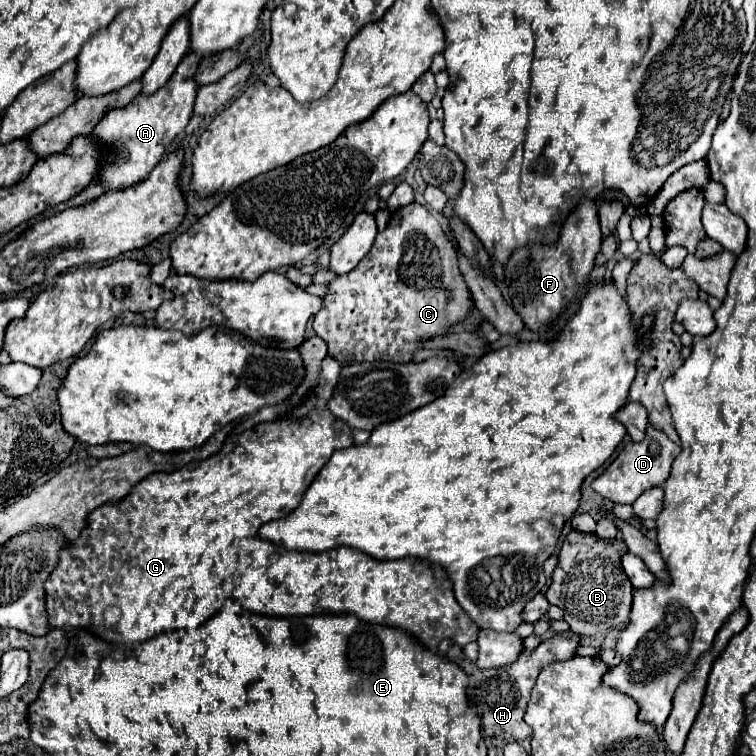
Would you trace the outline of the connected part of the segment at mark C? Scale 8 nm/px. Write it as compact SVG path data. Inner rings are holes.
M410 203L406 207L400 207L398 211L392 213L390 217L390 223L384 231L380 231L376 235L376 241L372 245L372 249L368 251L368 255L350 271L350 273L344 273L344 275L336 275L330 285L328 285L328 291L324 295L324 307L314 315L314 331L318 337L322 337L326 343L328 343L328 353L330 355L336 355L336 359L340 359L340 363L356 363L356 361L394 361L394 363L408 363L412 361L412 355L414 351L418 349L418 341L424 339L424 337L432 337L432 335L440 335L448 325L456 323L456 321L462 321L470 311L470 299L468 299L468 287L460 275L460 269L458 269L458 255L452 247L452 243L448 241L442 225L436 221L436 217L420 203Z

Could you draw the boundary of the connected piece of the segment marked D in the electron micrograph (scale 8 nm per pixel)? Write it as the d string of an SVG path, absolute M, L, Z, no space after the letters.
M648 425L644 439L640 443L630 441L628 445L624 445L620 455L612 461L612 465L590 485L594 491L598 491L604 499L612 503L634 503L638 495L642 495L642 491L662 485L666 481L672 461L678 457L678 453L680 453L680 447L674 441L670 441L664 431L658 431L656 427Z

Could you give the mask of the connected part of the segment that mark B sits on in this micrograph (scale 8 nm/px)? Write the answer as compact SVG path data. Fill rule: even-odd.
M570 531L558 553L558 565L546 599L564 611L564 621L578 635L594 635L628 621L632 607L632 583L620 567L620 557L628 551L622 539L600 539L594 533Z

